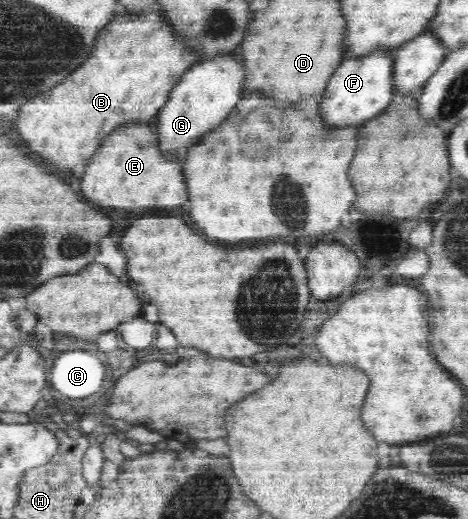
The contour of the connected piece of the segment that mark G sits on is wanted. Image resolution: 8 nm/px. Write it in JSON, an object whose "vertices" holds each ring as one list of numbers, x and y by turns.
{"vertices":[[231,51,229,54,216,56,215,59,201,60,193,65,171,88,169,101,163,104,153,122,157,125,158,150,165,156,183,154,189,147,199,143,200,138,212,131,227,118,227,115,237,106,241,100,241,80,245,80,245,72,241,72,241,56]]}

